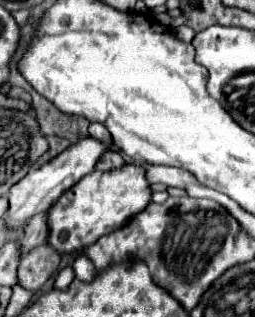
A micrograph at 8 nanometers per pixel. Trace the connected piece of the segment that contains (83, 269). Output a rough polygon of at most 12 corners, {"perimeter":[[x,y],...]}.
{"perimeter":[[84,254],[74,260],[78,280],[96,278],[96,268]]}

